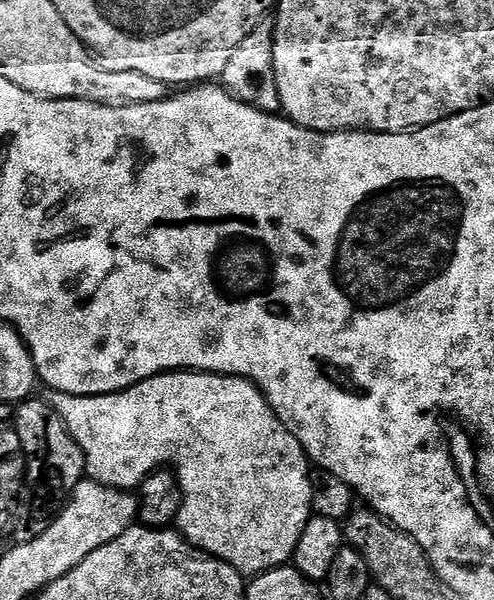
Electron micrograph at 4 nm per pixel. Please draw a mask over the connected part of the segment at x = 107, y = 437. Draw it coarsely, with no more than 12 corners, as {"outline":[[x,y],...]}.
{"outline":[[169,371],[48,390],[118,491],[175,463],[177,530],[244,577],[292,562],[313,467],[258,387]]}

